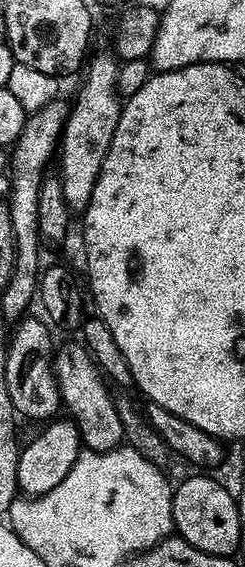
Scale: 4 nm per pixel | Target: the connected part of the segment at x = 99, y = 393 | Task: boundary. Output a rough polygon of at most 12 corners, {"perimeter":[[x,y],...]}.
{"perimeter":[[82,340],[51,362],[84,450],[124,444],[123,417]]}

